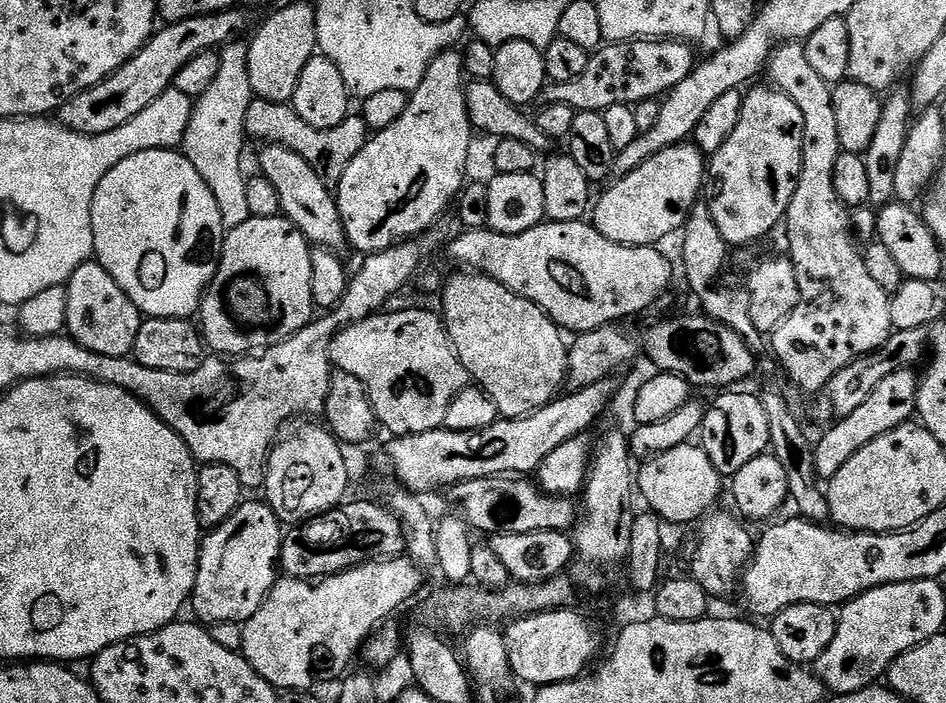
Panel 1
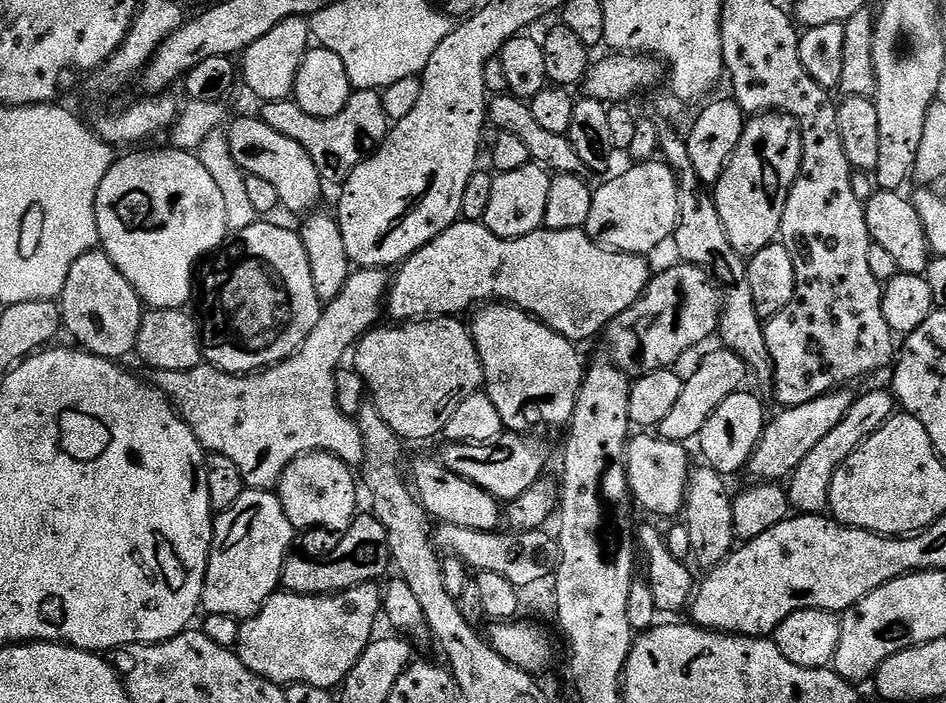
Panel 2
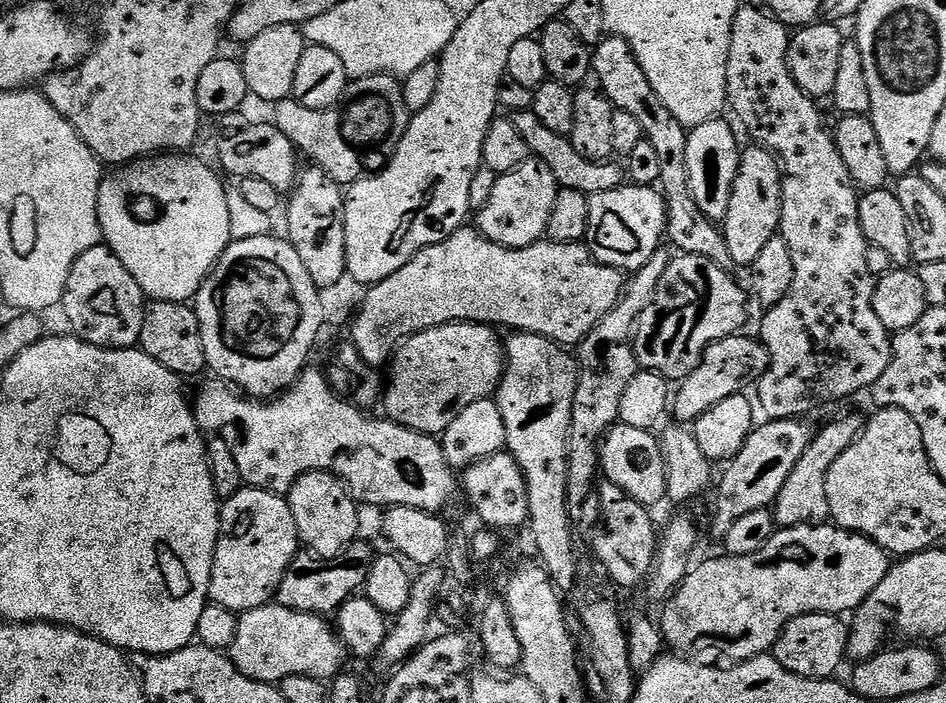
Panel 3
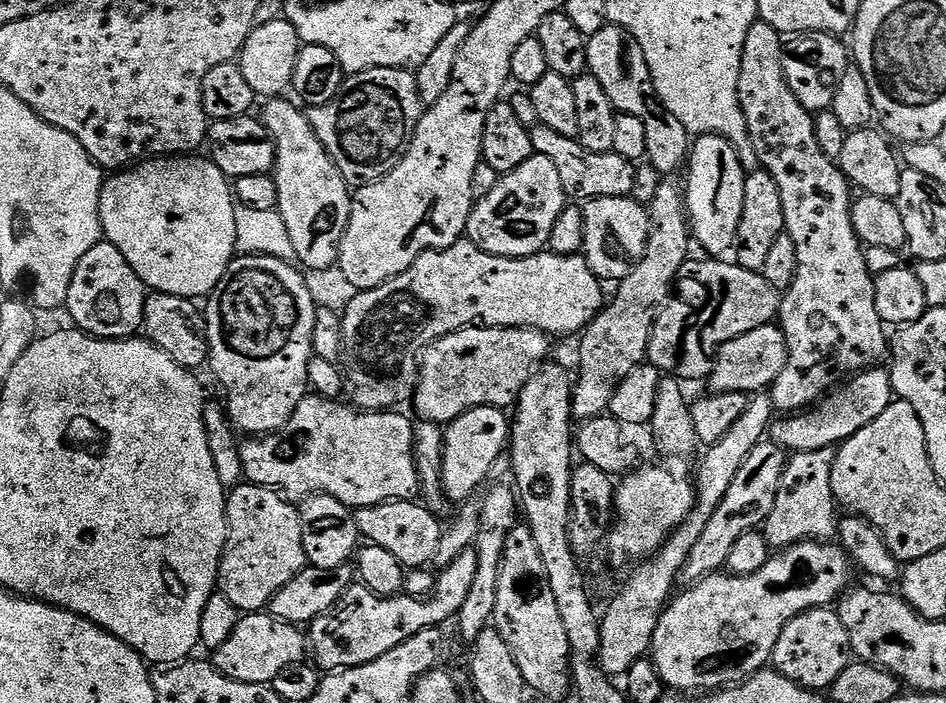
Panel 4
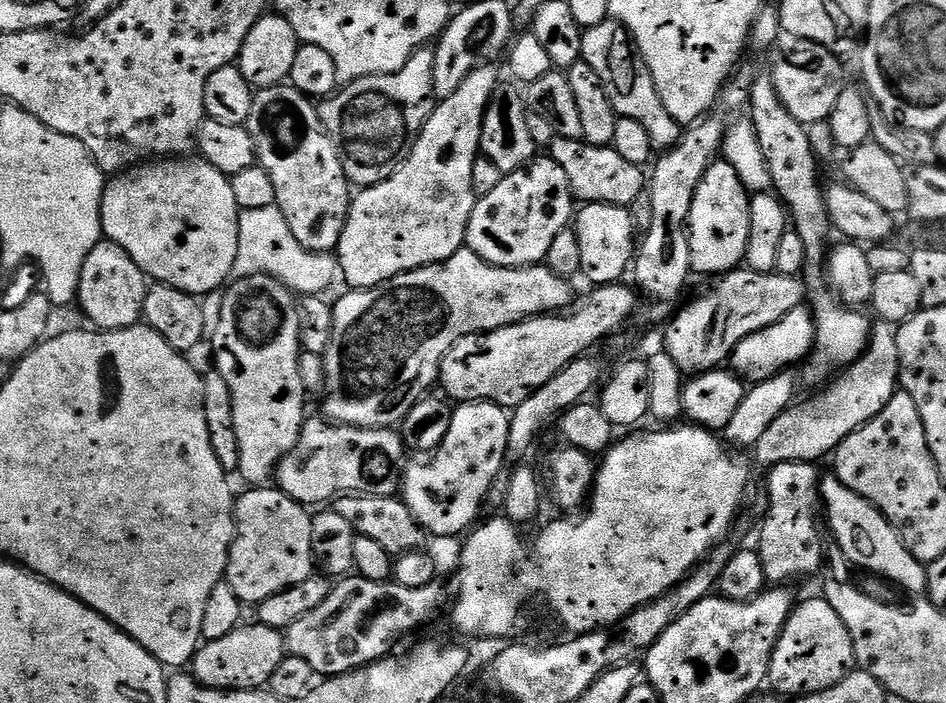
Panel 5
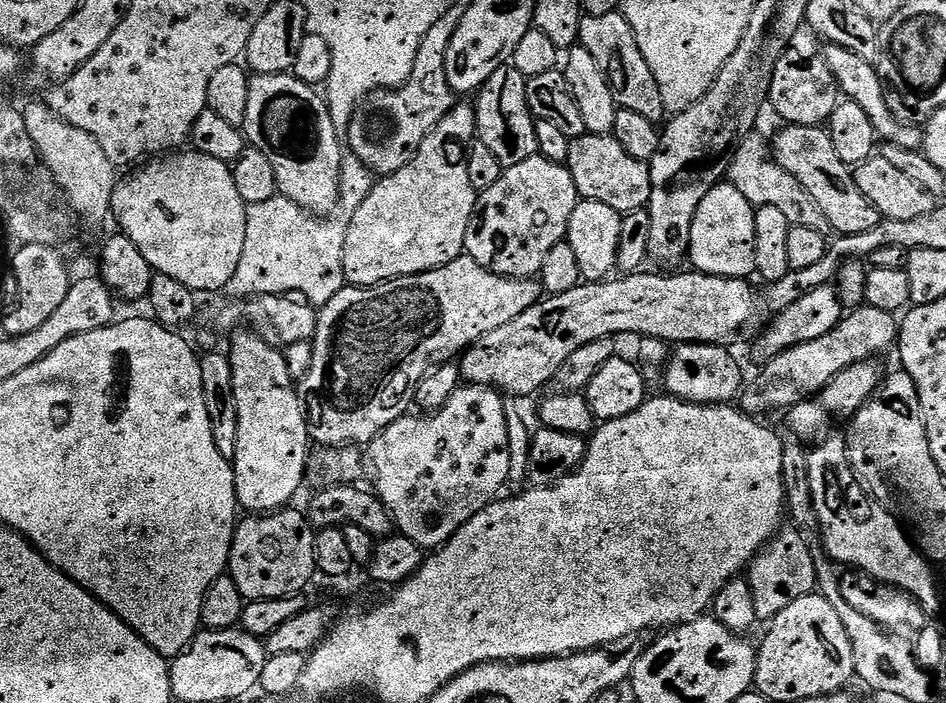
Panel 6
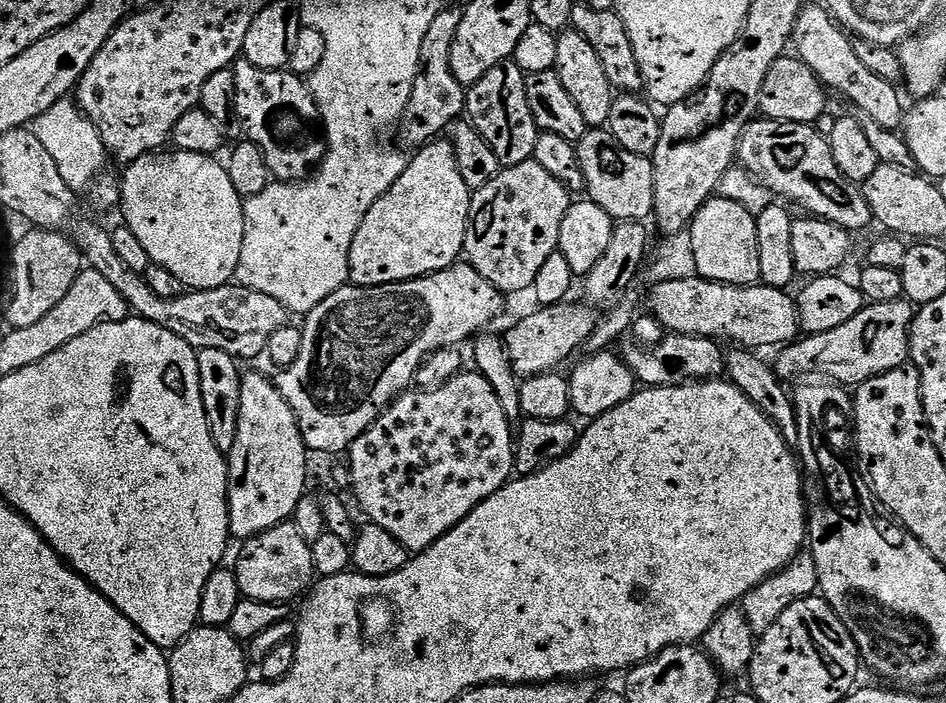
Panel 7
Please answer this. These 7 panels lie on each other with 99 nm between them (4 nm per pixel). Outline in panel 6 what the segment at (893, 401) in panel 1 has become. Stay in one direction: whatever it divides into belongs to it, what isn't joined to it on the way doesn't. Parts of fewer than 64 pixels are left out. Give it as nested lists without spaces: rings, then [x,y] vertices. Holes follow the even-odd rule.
[[[781,530],[760,549],[746,572],[750,590],[754,594],[754,610],[760,622],[770,622],[786,606],[798,602],[798,598],[806,598],[817,591],[814,558],[810,558],[810,550],[806,550],[806,542],[802,534],[794,530]]]

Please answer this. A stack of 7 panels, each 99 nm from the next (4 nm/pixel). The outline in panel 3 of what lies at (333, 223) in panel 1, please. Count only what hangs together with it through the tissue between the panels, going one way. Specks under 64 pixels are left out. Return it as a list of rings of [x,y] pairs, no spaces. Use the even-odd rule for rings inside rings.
[[[244,114],[219,117],[220,133],[216,136],[216,152],[220,155],[219,167],[235,178],[253,176],[263,178],[274,190],[282,194],[291,193],[298,183],[298,167],[296,147],[271,122],[259,124],[256,120],[247,120]]]

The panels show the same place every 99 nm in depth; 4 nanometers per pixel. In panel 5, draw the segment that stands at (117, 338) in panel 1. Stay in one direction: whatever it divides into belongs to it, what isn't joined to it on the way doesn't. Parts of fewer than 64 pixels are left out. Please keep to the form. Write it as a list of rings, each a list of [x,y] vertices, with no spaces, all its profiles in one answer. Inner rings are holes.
[[[104,238],[94,246],[94,250],[90,250],[90,254],[86,254],[86,262],[82,262],[82,274],[78,282],[76,300],[84,311],[85,318],[92,323],[89,325],[97,329],[134,328],[141,323],[144,315],[144,303],[149,287],[144,271],[134,262],[134,258],[130,258],[130,254],[126,254],[126,250],[122,250],[122,246],[118,246],[113,240]]]

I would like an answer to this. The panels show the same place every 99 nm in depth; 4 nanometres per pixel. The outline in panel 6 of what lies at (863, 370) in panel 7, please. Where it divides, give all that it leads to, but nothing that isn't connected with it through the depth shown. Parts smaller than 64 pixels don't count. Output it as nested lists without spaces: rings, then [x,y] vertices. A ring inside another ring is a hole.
[[[861,306],[849,311],[840,325],[830,334],[814,342],[802,342],[793,348],[787,348],[782,354],[763,365],[756,384],[749,383],[742,392],[743,411],[749,414],[764,412],[767,408],[789,410],[804,400],[819,396],[834,377],[855,363],[871,361],[879,352],[895,345],[898,340],[898,320],[891,312],[869,306]]]

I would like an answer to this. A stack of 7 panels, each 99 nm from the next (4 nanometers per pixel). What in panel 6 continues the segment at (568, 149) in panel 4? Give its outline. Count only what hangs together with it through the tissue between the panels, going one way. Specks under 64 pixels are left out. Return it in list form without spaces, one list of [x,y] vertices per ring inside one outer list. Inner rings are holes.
[[[585,134],[573,140],[566,167],[574,178],[576,194],[580,200],[603,202],[605,206],[610,206],[610,210],[621,214],[639,212],[651,205],[651,167],[645,161],[626,154],[615,135]]]

